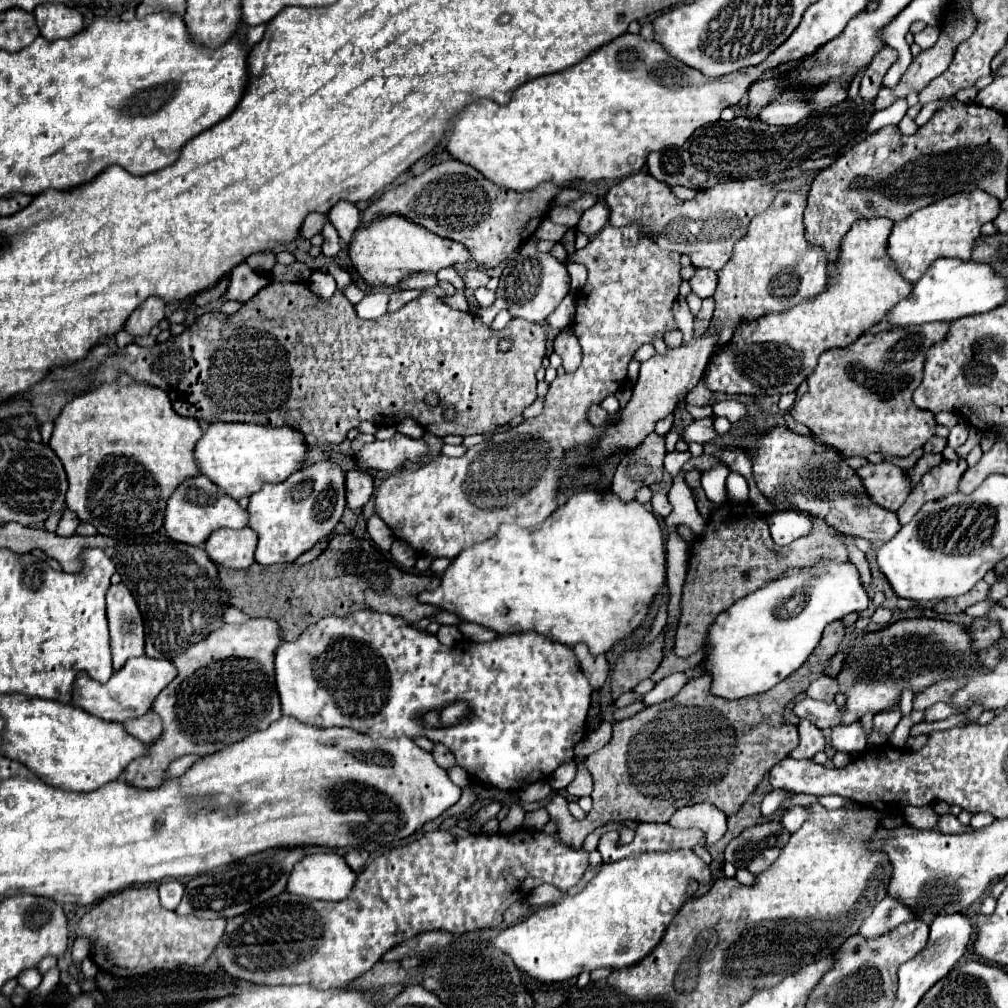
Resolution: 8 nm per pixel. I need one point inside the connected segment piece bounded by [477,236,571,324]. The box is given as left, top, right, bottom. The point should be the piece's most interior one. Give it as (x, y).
(532, 285)

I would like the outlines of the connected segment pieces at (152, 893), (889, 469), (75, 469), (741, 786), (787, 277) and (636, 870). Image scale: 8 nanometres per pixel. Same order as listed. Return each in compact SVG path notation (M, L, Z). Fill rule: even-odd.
M155 886L145 888L129 888L121 894L105 898L105 902L97 904L93 910L89 910L75 926L75 936L85 936L91 942L91 958L93 962L119 978L135 976L135 974L147 974L151 970L175 970L177 966L201 966L217 946L219 938L225 930L225 918L217 920L203 920L193 916L181 916L177 912L169 912L159 904L159 894Z
M883 462L883 464L867 464L857 470L863 478L863 484L869 496L883 508L897 512L897 508L907 500L913 490L913 482L905 470Z
M133 380L125 386L119 382L103 382L95 390L75 396L57 416L49 440L49 446L61 458L67 472L67 508L73 510L81 522L91 522L97 532L105 536L151 534L159 530L169 494L185 478L199 474L193 448L201 434L197 420L175 414L169 396L161 388L145 382Z
M841 622L827 624L821 642L815 646L807 662L765 694L747 696L741 700L719 698L711 694L711 674L705 672L703 676L689 680L675 698L649 706L643 712L635 714L631 718L631 738L627 740L627 744L613 740L585 758L585 766L595 782L591 792L593 798L591 812L583 820L575 820L567 810L565 798L553 798L547 804L547 812L551 820L557 824L559 842L569 848L581 848L585 836L595 828L605 826L607 822L625 822L625 820L669 822L673 812L677 812L683 806L699 802L715 804L725 814L737 814L741 806L747 802L747 798L753 794L757 784L763 780L763 776L771 770L771 766L787 758L787 754L797 746L797 728L785 724L783 720L785 704L789 704L799 692L807 690L813 678L819 678L823 674L825 662L837 652L843 636L845 628Z
M801 190L779 192L773 204L755 216L747 234L733 246L733 256L717 272L719 284L715 290L715 312L711 330L719 330L719 346L729 342L733 330L743 320L759 318L767 312L781 312L805 298L817 296L827 282L827 252L813 246L805 238L803 210L807 196Z
M693 850L631 854L623 860L603 864L601 870L579 894L565 894L561 902L535 910L525 920L501 930L495 938L487 940L485 946L501 950L513 960L519 972L545 984L565 982L573 976L579 976L583 970L591 972L597 968L625 968L645 958L659 944L665 928L683 906L683 896L691 878L695 878L697 882L711 880L709 866L703 864L701 858L693 854Z

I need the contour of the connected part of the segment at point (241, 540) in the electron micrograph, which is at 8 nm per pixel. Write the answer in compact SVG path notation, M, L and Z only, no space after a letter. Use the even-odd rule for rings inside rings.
M249 526L239 530L219 528L205 542L205 550L213 562L235 570L247 568L255 562L253 560L255 548L257 548L257 532Z

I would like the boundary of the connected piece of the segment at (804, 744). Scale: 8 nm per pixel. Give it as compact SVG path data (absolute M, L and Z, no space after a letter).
M801 720L797 728L799 728L799 746L789 754L791 758L795 760L813 758L817 752L825 750L827 746L825 734L815 724L811 724L809 720Z

